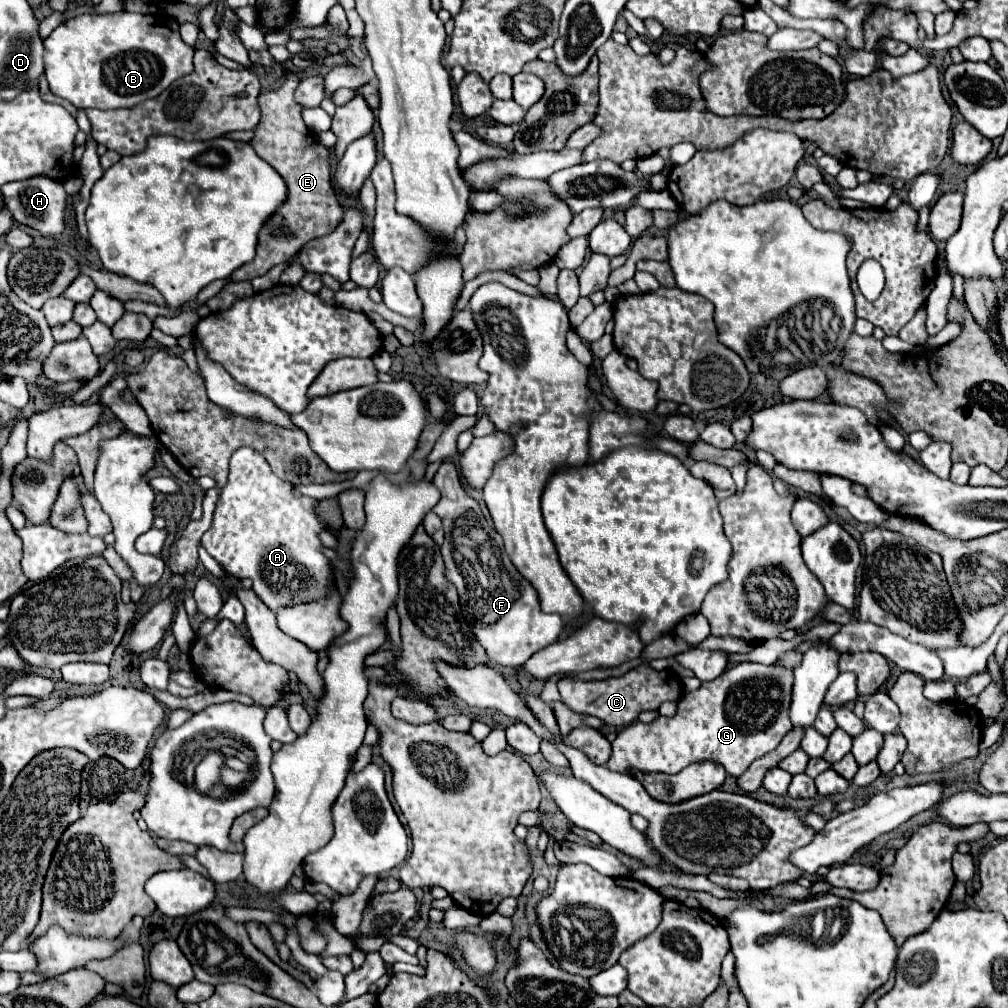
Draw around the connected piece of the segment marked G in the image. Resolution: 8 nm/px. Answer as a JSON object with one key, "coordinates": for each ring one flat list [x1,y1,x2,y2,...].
{"coordinates":[[753,662,735,664,727,668,723,676,717,676,711,682,703,682,695,692,683,694,675,716,671,718,659,716,649,724,635,722,625,726,613,740,613,754,607,762,607,768,623,774,635,774,635,772,677,774,693,762,711,760,721,764,729,776,741,776,751,766,753,760,777,748,783,736,791,730,791,722,789,722,791,686,793,686,793,672,779,670,777,666,765,666,765,664,753,664]]}

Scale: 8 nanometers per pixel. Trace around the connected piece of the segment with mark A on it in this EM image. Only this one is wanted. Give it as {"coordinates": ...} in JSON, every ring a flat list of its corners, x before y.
{"coordinates":[[239,448,230,458,228,483,221,490,212,526,203,534,200,543,225,568,225,572,235,578,249,578,255,594,267,608,271,608,271,612,279,612,281,606,323,600,327,596,329,580,335,580,335,566,323,554,319,534,325,526,315,512,315,504,315,498,301,496,289,482,279,480,259,452,253,448]]}

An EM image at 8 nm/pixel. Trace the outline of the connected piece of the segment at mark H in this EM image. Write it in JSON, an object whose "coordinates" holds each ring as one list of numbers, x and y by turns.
{"coordinates":[[33,176,31,180,11,182,1,186,1,192,5,196,5,204,11,210,13,218,25,226,35,228,41,236,55,236,65,230,65,200,67,192,61,182,49,178,49,176]]}

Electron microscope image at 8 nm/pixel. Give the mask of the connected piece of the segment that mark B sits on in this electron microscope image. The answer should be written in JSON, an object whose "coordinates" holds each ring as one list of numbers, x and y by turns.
{"coordinates":[[128,11,117,14,81,14,57,26,45,38,45,76,55,96,61,96,77,108,117,110,133,108,143,100,159,96,171,82,193,70,195,49,183,42,179,23,173,18,155,13,140,14]]}

